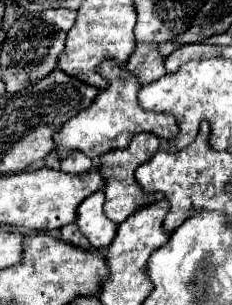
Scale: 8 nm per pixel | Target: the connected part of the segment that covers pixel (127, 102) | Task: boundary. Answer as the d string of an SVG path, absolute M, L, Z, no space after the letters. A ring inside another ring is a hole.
M105 60L97 66L97 70L103 78L107 78L109 88L101 90L101 94L95 98L95 102L87 110L79 112L75 118L69 118L59 128L59 134L55 134L57 158L67 158L67 154L71 154L71 150L79 150L79 152L87 154L89 158L99 158L105 152L127 148L131 138L141 132L155 134L161 140L169 140L179 132L177 120L171 114L155 114L155 112L147 112L147 110L139 108L139 104L137 104L137 92L141 88L139 80L135 76L131 76L125 68L121 68L113 60Z

